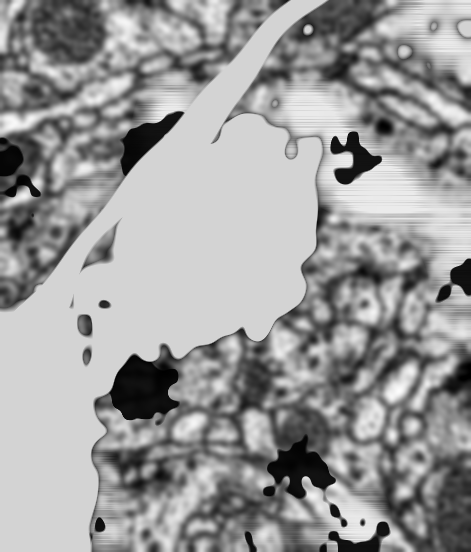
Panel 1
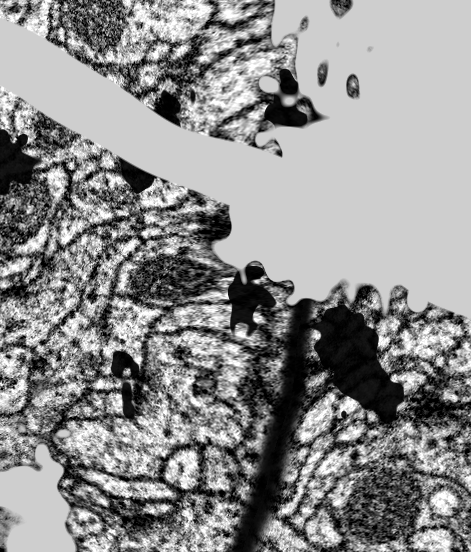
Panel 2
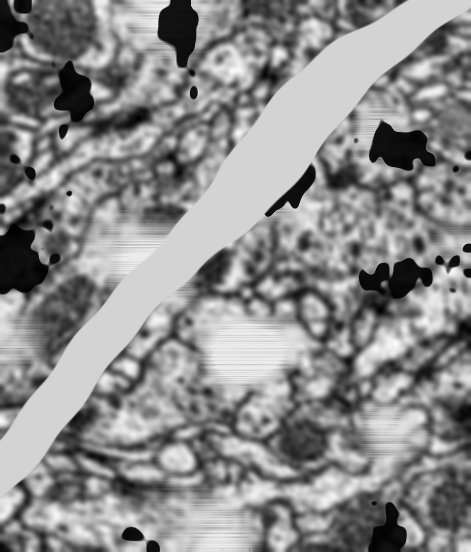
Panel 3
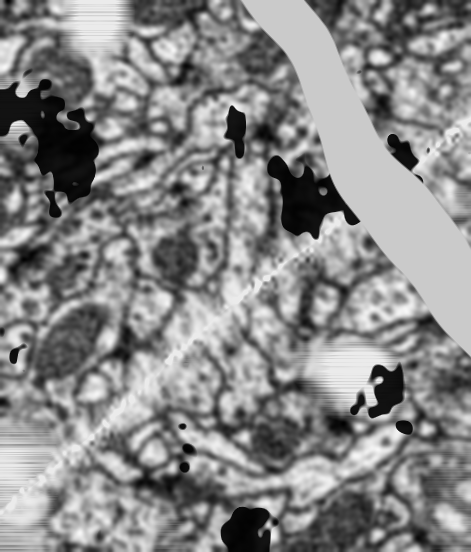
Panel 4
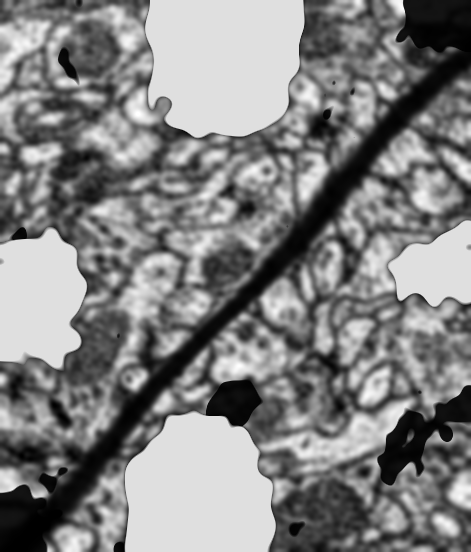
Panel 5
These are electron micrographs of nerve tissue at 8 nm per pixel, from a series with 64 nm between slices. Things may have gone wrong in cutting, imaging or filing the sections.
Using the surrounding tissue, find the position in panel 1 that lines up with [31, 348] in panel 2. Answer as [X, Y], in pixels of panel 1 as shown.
[22, 288]

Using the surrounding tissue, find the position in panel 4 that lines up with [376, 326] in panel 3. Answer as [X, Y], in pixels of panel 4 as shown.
[342, 304]

